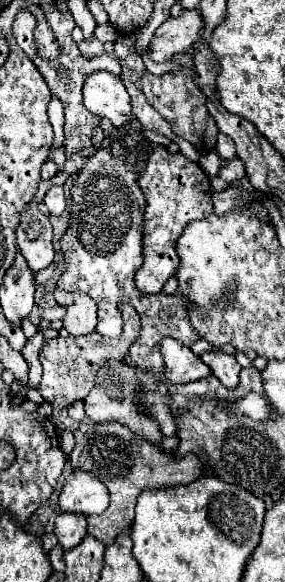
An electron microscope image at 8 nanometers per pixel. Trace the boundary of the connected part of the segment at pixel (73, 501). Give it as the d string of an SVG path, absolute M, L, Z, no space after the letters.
M74 471L58 497L62 513L82 513L94 515L104 513L108 507L108 491L98 477L86 471Z

